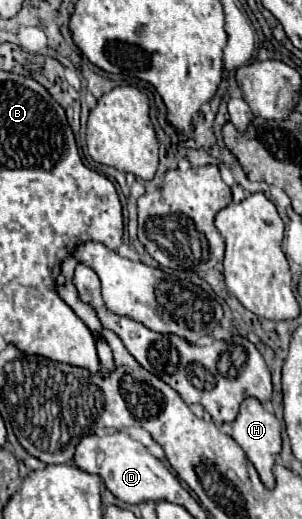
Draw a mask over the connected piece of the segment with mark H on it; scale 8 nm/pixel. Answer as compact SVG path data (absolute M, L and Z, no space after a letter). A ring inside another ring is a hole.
M245 397L239 409L239 415L235 419L235 429L233 429L233 439L239 443L239 447L245 451L247 459L255 465L261 481L265 483L267 489L275 487L275 477L273 477L273 463L277 459L277 455L281 453L281 423L277 421L277 417L273 413L269 413L259 399L255 397Z

